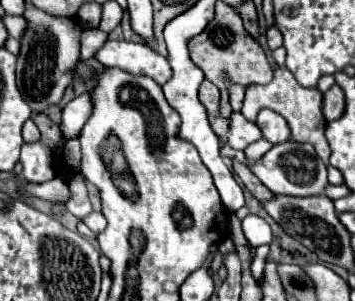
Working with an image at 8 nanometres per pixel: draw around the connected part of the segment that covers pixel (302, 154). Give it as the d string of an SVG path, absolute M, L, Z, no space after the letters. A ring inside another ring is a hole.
M279 143L273 145L261 161L247 163L251 171L259 177L259 181L271 189L275 195L289 195L289 197L311 197L311 195L323 195L329 181L327 181L327 165L319 159L315 153L315 147L311 143Z

